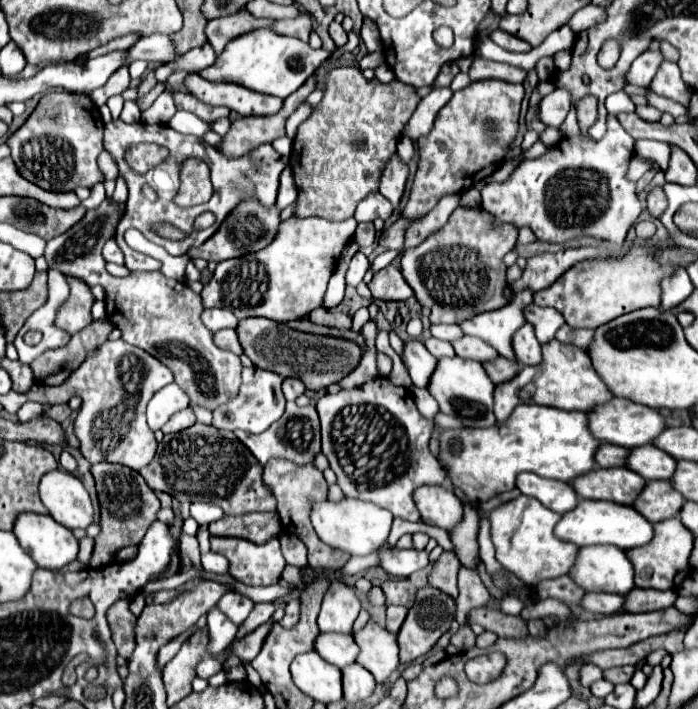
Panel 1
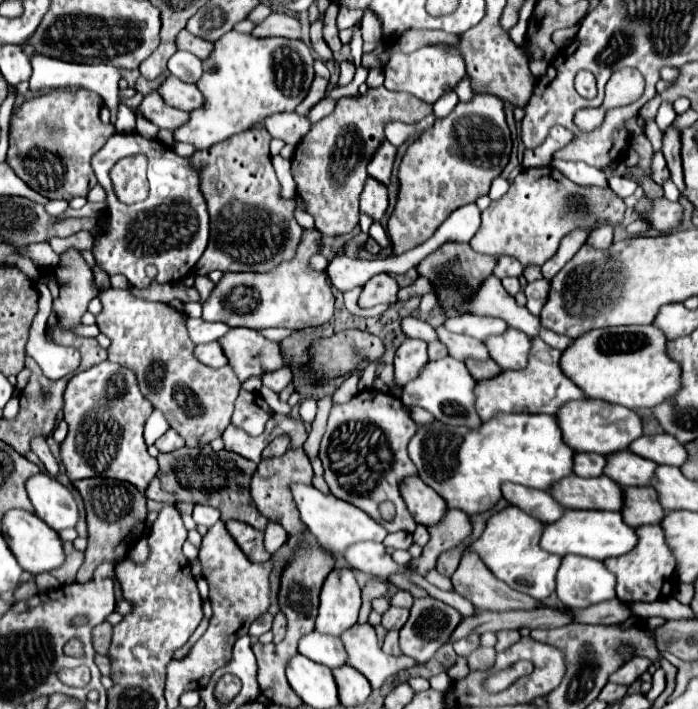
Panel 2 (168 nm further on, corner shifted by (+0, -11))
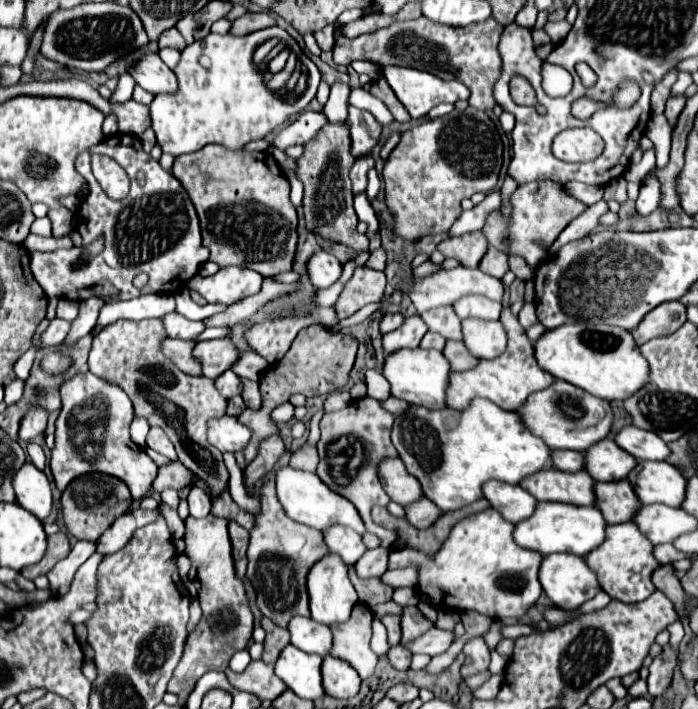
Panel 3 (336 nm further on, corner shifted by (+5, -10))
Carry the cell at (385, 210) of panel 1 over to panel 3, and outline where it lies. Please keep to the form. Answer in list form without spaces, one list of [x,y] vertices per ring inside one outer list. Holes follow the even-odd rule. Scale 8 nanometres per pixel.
[[[360,156],[360,158],[354,160],[354,164],[352,164],[352,168],[350,168],[350,180],[352,180],[354,192],[366,190],[366,184],[368,184],[366,174],[368,174],[368,170],[370,170],[372,166],[374,166],[372,156]]]

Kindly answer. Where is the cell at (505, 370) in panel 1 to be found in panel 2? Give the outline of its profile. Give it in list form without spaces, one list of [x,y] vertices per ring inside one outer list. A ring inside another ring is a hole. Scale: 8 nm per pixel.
[[[487,359],[487,361],[483,361],[483,363],[479,363],[479,361],[471,361],[471,363],[465,363],[465,365],[467,365],[467,369],[471,371],[471,375],[473,375],[475,381],[487,381],[487,379],[493,379],[493,377],[497,377],[497,375],[503,371],[493,359]]]

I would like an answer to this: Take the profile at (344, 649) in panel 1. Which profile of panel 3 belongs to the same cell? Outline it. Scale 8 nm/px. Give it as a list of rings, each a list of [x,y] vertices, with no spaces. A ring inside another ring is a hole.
[[[294,616],[288,624],[292,644],[300,650],[326,656],[332,646],[332,632],[326,624],[320,624],[306,616]]]

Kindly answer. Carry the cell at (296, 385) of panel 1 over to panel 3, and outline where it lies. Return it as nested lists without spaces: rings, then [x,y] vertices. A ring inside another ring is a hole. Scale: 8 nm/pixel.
[[[240,350],[238,352],[238,358],[232,366],[232,370],[242,376],[242,378],[250,378],[250,380],[260,380],[262,374],[266,372],[268,368],[268,362],[258,356],[256,352],[250,352],[250,350]]]

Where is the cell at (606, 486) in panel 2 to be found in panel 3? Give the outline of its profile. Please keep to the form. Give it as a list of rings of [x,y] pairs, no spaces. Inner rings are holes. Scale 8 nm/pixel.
[[[556,468],[530,474],[520,484],[536,500],[594,506],[594,480],[586,472],[562,472]]]

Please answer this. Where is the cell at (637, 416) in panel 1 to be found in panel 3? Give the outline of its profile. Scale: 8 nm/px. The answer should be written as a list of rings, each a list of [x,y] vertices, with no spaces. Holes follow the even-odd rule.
[[[556,380],[546,390],[538,390],[530,394],[530,398],[526,398],[526,402],[516,410],[516,414],[552,450],[562,448],[562,450],[584,452],[592,444],[606,438],[612,426],[612,410],[606,400],[596,398],[586,390],[576,388],[574,384],[568,384],[564,380]],[[590,418],[598,418],[598,420],[590,420]]]

